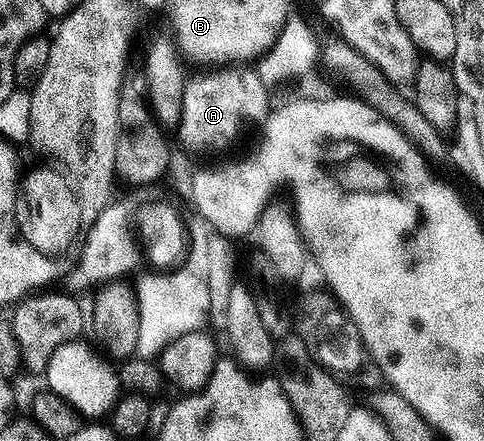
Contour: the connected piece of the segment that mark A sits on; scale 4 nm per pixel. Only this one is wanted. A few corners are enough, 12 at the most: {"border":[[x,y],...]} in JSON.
{"border":[[213,69],[184,84],[175,135],[225,151],[271,110],[256,70]]}

